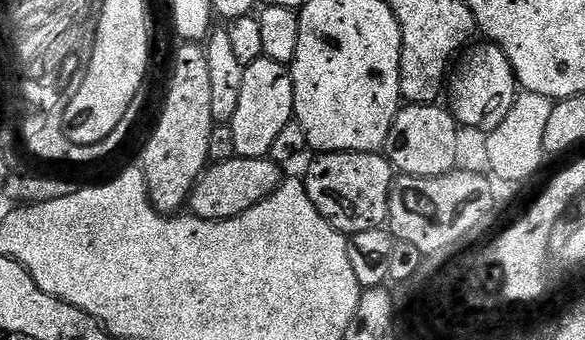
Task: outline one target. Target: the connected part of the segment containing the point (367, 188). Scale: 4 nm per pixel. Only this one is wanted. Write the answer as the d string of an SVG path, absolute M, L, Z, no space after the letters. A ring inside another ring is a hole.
M338 151L319 153L314 158L305 174L309 201L317 205L317 213L321 213L321 217L325 217L333 229L350 237L374 227L383 227L387 223L391 184L397 175L386 154Z

